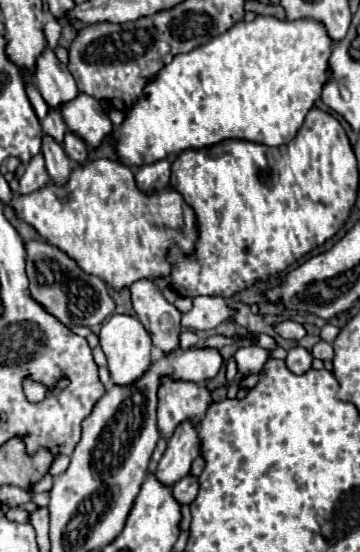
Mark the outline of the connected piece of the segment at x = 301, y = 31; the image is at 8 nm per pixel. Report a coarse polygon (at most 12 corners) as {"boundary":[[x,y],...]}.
{"boundary":[[237,22],[111,132],[145,166],[283,146],[329,78],[319,22]]}

